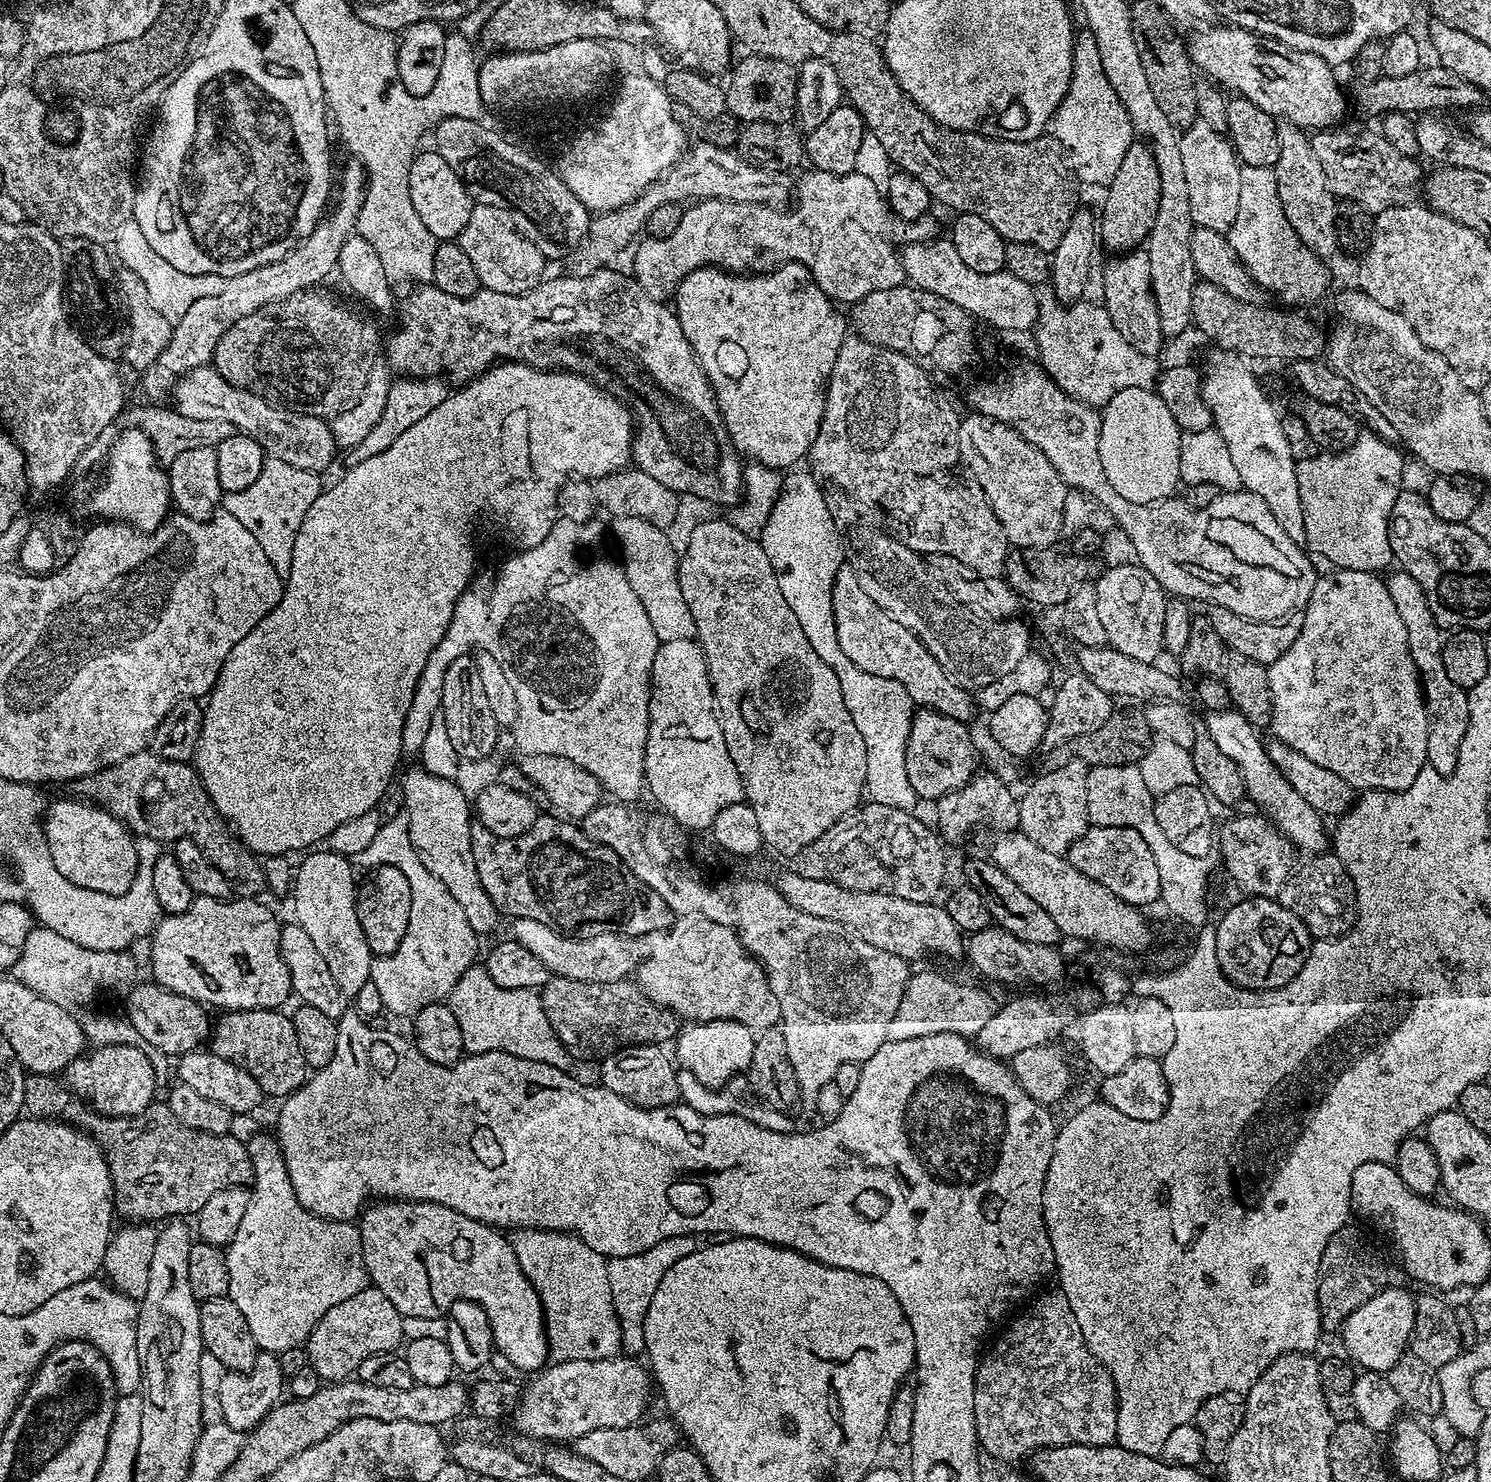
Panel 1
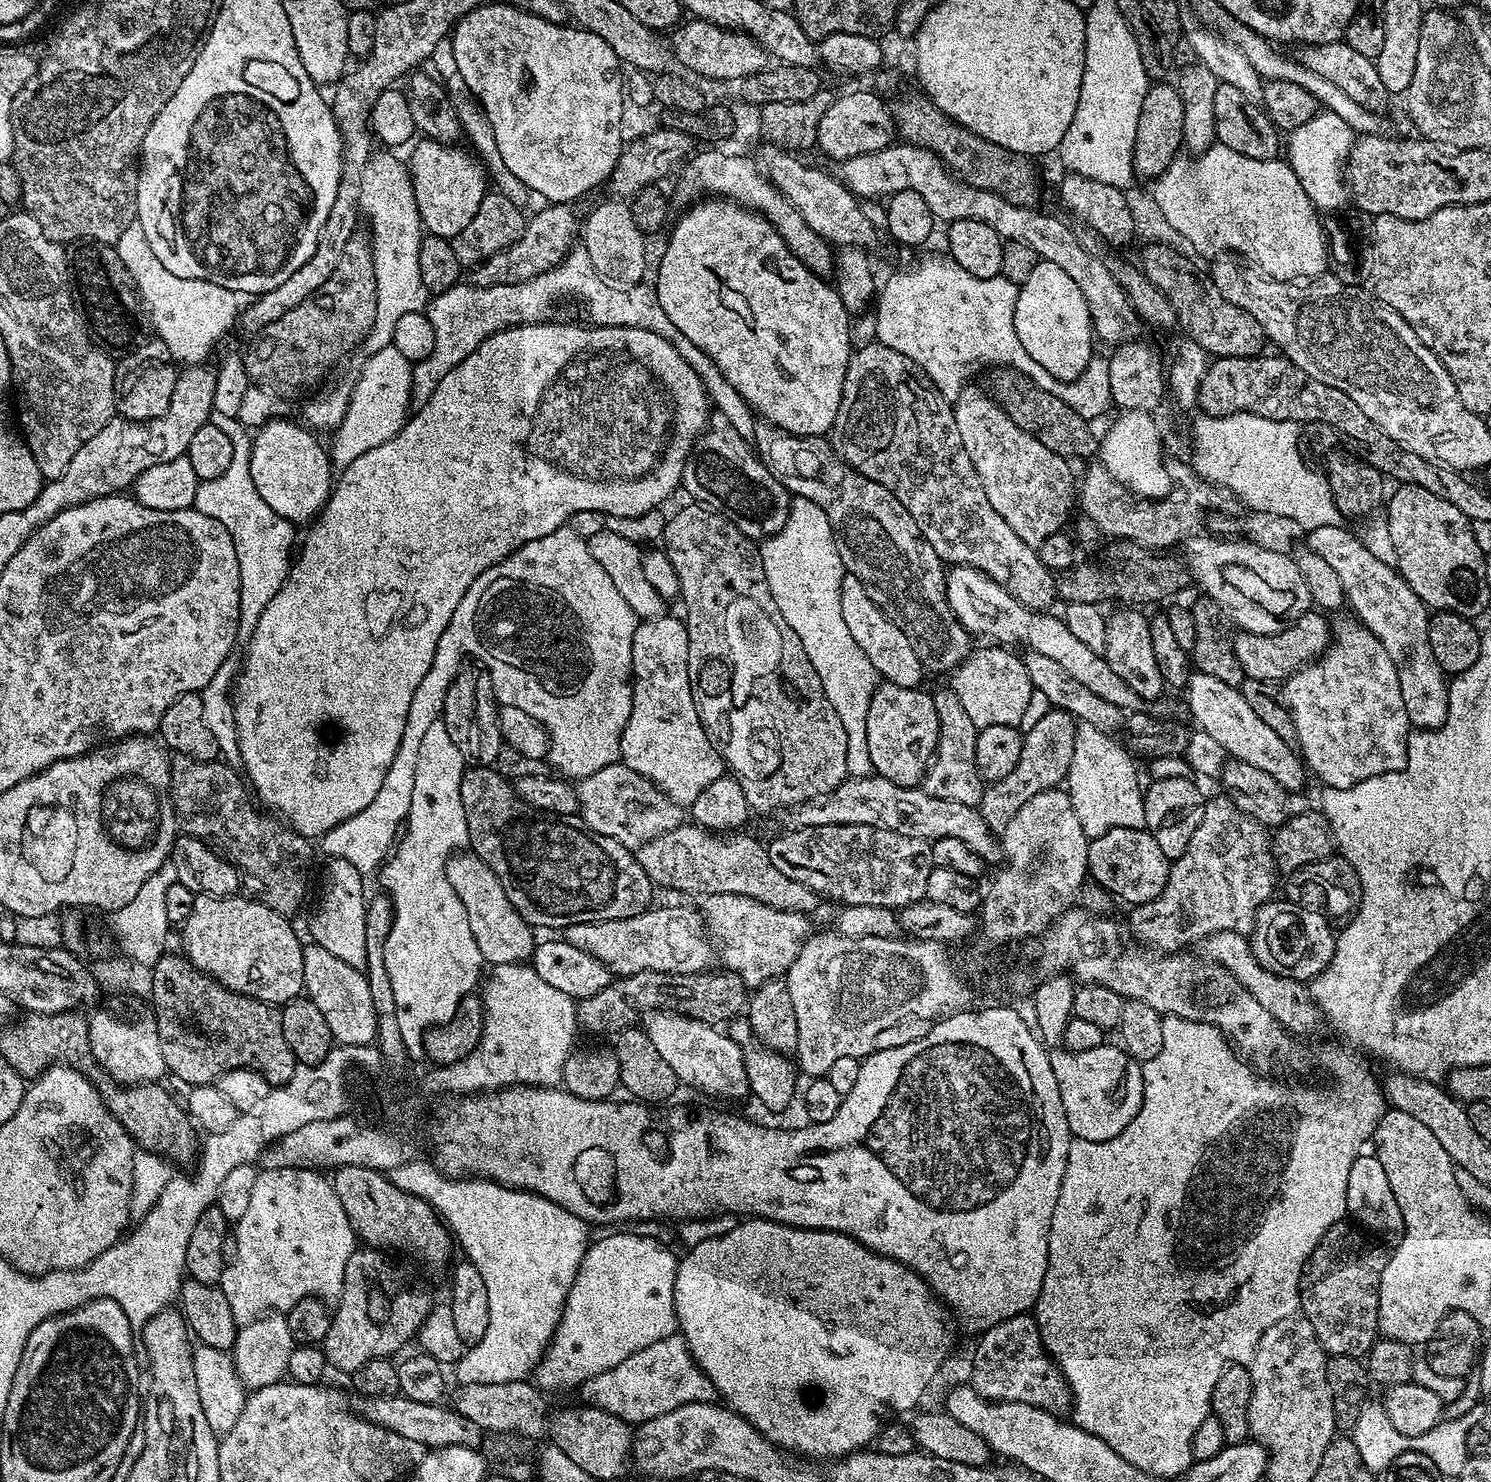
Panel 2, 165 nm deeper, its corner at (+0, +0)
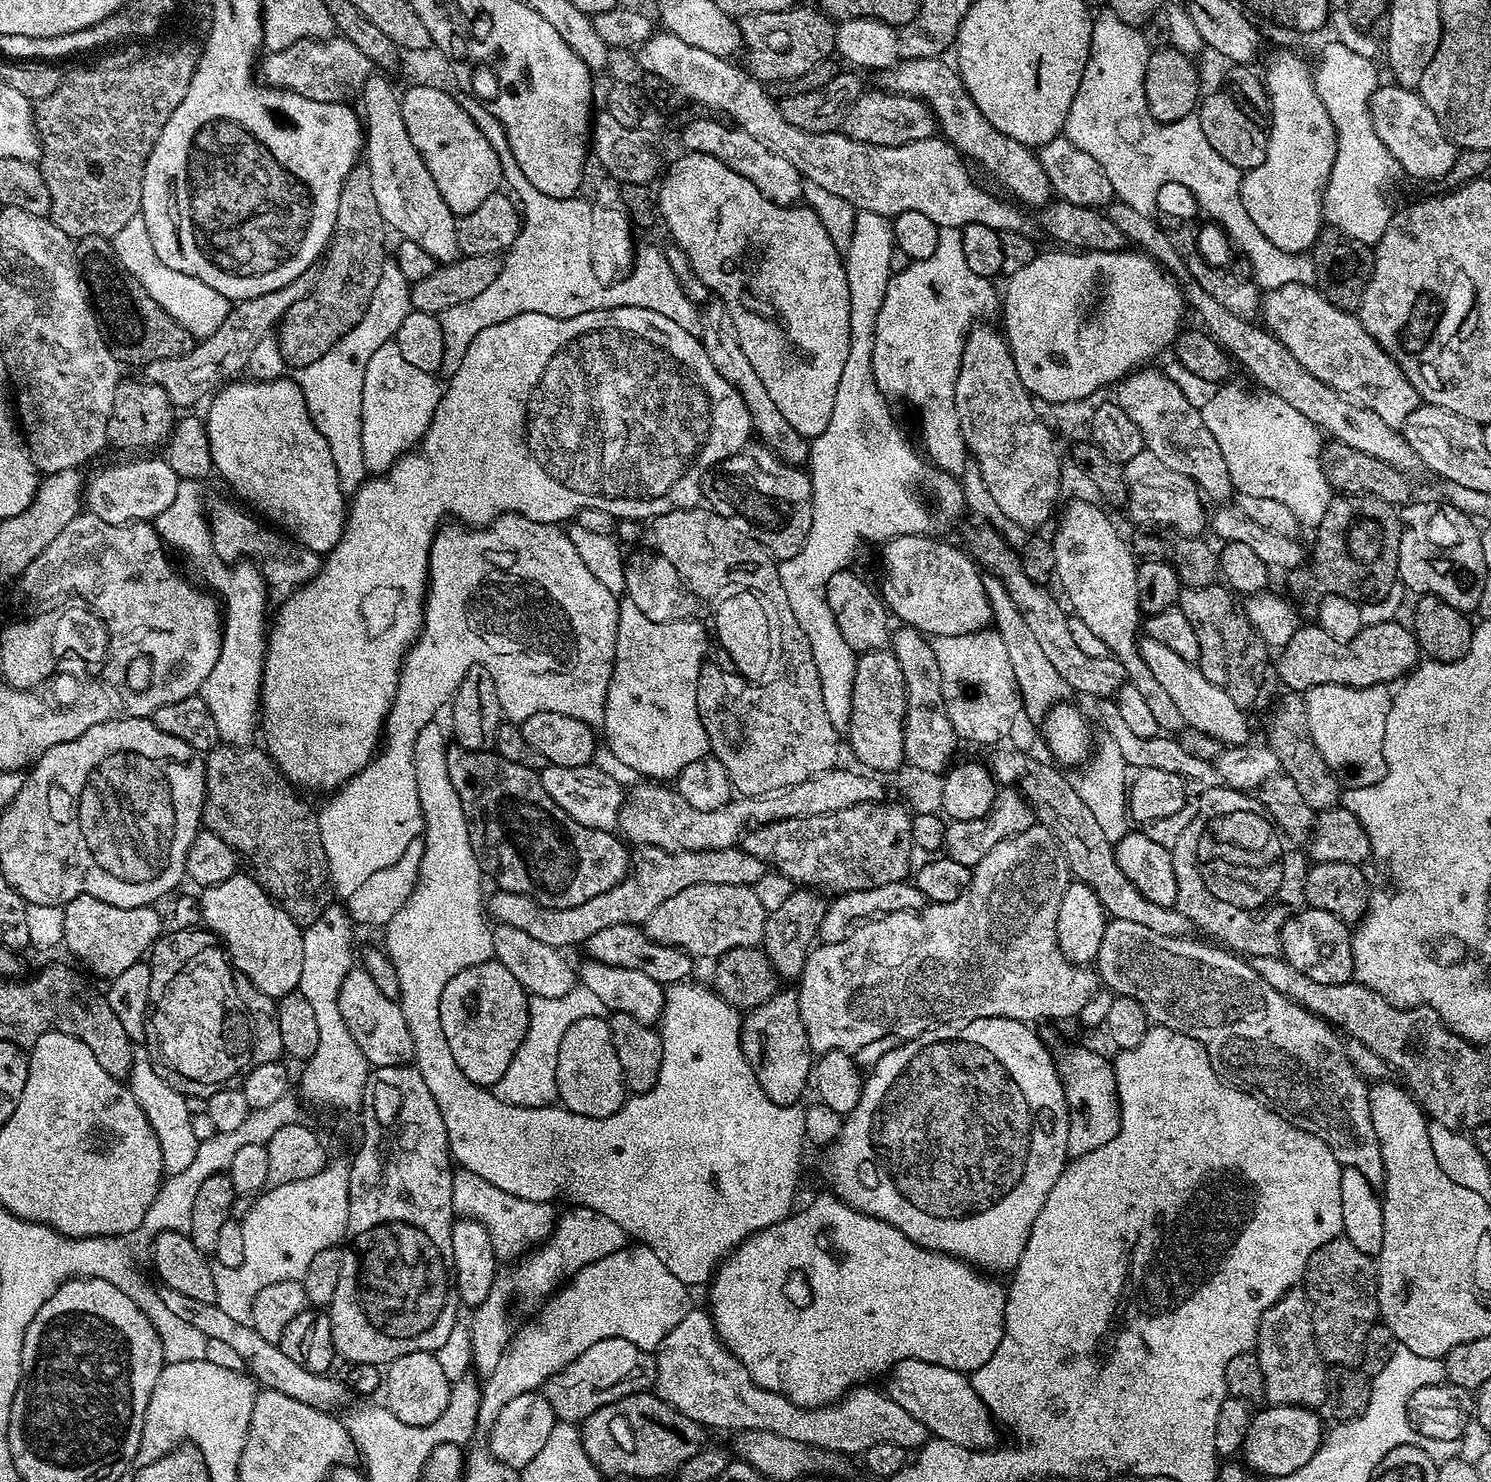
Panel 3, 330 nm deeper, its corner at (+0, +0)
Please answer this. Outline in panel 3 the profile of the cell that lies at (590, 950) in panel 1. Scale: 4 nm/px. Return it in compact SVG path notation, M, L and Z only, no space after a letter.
M747 884L686 886L686 890L678 890L674 898L662 902L662 906L650 914L646 921L647 934L654 942L680 948L693 958L719 958L723 952L735 948L755 948L763 941L769 914L756 891L755 887Z

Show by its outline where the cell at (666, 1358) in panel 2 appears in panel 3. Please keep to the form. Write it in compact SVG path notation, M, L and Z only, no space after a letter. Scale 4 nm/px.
M688 1311L682 1322L666 1334L655 1357L655 1394L708 1430L725 1428L731 1434L766 1430L848 1458L855 1452L862 1454L870 1450L870 1446L878 1446L878 1442L894 1442L894 1446L902 1446L905 1450L919 1450L930 1439L928 1428L922 1426L918 1418L902 1410L902 1406L883 1391L875 1392L872 1386L857 1386L836 1403L821 1408L803 1408L782 1394L758 1386L742 1362L738 1362L716 1335L716 1327L707 1311Z

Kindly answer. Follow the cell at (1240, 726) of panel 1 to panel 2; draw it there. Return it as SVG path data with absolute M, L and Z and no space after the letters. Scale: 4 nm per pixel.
M965 564L949 567L944 578L944 596L948 599L948 608L954 619L973 637L989 636L992 639L989 641L997 645L1015 646L1020 650L1042 654L1042 658L1058 662L1058 666L1062 666L1062 670L1066 670L1070 678L1082 682L1082 686L1098 694L1098 698L1114 702L1114 706L1121 710L1136 710L1141 707L1140 696L1134 694L1134 690L1130 690L1130 686L1126 686L1126 682L1122 682L1122 678L1118 678L1114 670L1110 670L1101 653L1090 650L1090 646L1085 646L1078 638L1074 638L1074 634L1066 630L1059 615L1051 616L1051 611L1022 606L1018 598L998 586L994 578L982 574L982 570Z

